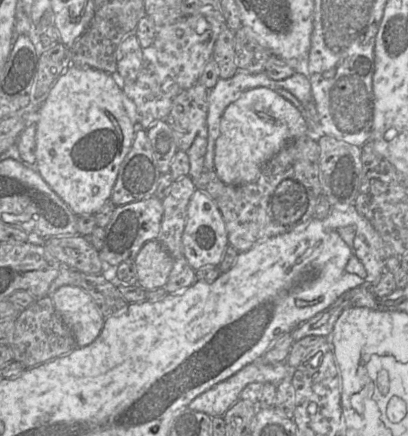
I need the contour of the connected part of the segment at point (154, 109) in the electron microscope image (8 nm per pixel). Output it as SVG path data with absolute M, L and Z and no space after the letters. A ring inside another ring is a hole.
M153 45L143 52L145 60L137 79L123 84L122 90L136 106L138 125L148 129L156 121L166 120L181 89L156 61Z

